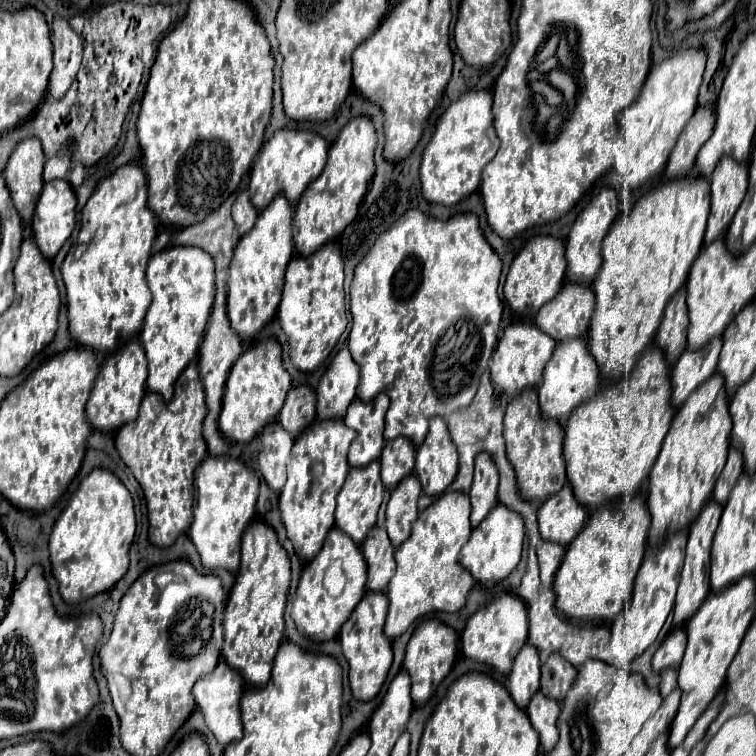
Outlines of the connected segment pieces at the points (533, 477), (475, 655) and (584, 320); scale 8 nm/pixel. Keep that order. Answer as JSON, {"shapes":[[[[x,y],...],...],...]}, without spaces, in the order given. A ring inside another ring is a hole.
{"shapes":[[[[535,389],[519,393],[515,399],[509,401],[503,437],[507,459],[515,469],[517,491],[525,501],[543,503],[543,499],[549,499],[563,489],[563,485],[567,483],[563,459],[563,429],[557,423],[543,423]]],[[[509,593],[497,595],[487,607],[471,615],[465,631],[461,633],[461,651],[465,657],[479,663],[487,663],[495,671],[505,675],[511,671],[513,661],[525,643],[527,643],[527,609],[519,597]]],[[[565,283],[563,291],[539,311],[535,325],[555,341],[585,337],[595,309],[595,293],[587,285]]]]}

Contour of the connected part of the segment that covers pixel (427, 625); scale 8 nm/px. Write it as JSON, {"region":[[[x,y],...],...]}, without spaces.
{"region":[[[427,619],[415,629],[407,645],[405,663],[403,663],[403,669],[409,673],[411,683],[413,683],[411,697],[413,697],[415,707],[423,707],[429,701],[429,697],[435,693],[439,683],[449,675],[455,655],[457,655],[457,645],[459,645],[459,635],[449,625],[437,619]]]}

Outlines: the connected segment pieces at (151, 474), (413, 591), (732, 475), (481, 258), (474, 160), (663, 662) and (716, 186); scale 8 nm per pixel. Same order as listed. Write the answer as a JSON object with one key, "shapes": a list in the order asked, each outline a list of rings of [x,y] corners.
{"shapes":[[[[197,361],[181,373],[175,385],[175,395],[165,403],[159,395],[147,393],[139,417],[123,425],[115,435],[115,447],[139,481],[149,509],[149,541],[157,547],[169,547],[175,539],[187,533],[193,519],[193,479],[195,469],[207,455],[207,445],[201,435],[201,425],[207,413],[205,391],[199,379]]],[[[459,491],[443,493],[435,503],[419,513],[411,537],[399,545],[395,553],[397,573],[387,587],[389,613],[385,619],[385,635],[389,639],[403,635],[415,619],[427,613],[455,613],[465,605],[467,593],[471,591],[471,575],[463,575],[463,571],[455,567],[455,559],[471,535],[469,509],[469,495],[459,495]]],[[[731,447],[729,457],[727,457],[727,465],[725,465],[723,473],[719,475],[717,485],[715,485],[715,491],[713,491],[713,499],[717,503],[721,503],[721,505],[727,503],[729,493],[735,487],[737,479],[741,477],[741,473],[743,473],[743,457],[741,457],[741,451],[737,447]]],[[[417,209],[407,211],[391,231],[385,231],[367,253],[367,259],[359,263],[351,285],[353,329],[349,333],[349,353],[361,369],[359,401],[373,401],[381,391],[389,397],[383,433],[387,441],[407,437],[419,447],[431,417],[447,419],[451,413],[471,405],[497,343],[503,311],[497,293],[501,267],[499,255],[483,237],[473,213],[439,221]]],[[[467,91],[441,115],[435,133],[423,151],[421,163],[423,197],[429,203],[455,205],[479,189],[481,171],[499,149],[491,103],[493,97],[489,91]]],[[[673,629],[667,639],[661,643],[661,647],[657,649],[657,653],[653,655],[653,671],[661,673],[665,669],[675,669],[679,667],[683,653],[685,653],[685,629]]],[[[731,161],[731,163],[733,165],[717,165],[717,169],[711,175],[711,215],[709,215],[707,231],[705,231],[705,245],[711,245],[717,237],[725,235],[725,231],[747,191],[747,177],[749,177],[747,165],[737,165],[735,161]]]]}

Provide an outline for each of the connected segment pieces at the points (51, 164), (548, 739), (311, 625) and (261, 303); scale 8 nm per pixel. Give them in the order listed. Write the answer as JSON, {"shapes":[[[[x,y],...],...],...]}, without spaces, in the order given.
{"shapes":[[[[57,155],[55,159],[49,159],[45,163],[45,181],[53,181],[53,179],[65,179],[67,177],[67,155]]],[[[541,691],[535,693],[535,699],[531,699],[531,703],[527,707],[527,715],[529,715],[533,727],[539,731],[541,747],[545,751],[551,751],[559,741],[559,729],[557,729],[559,713],[561,713],[559,701],[545,697]]],[[[333,527],[319,555],[315,555],[315,559],[301,573],[301,581],[297,585],[297,597],[291,609],[291,617],[297,625],[297,631],[317,643],[335,639],[339,635],[341,625],[349,619],[359,599],[363,599],[367,591],[365,583],[367,583],[367,565],[361,549],[351,541],[349,535]]],[[[277,195],[269,207],[259,213],[255,227],[243,235],[235,247],[235,255],[229,267],[229,291],[227,291],[227,313],[231,327],[241,339],[251,339],[259,333],[275,315],[285,283],[285,269],[293,253],[291,237],[293,207],[283,195]]]]}

